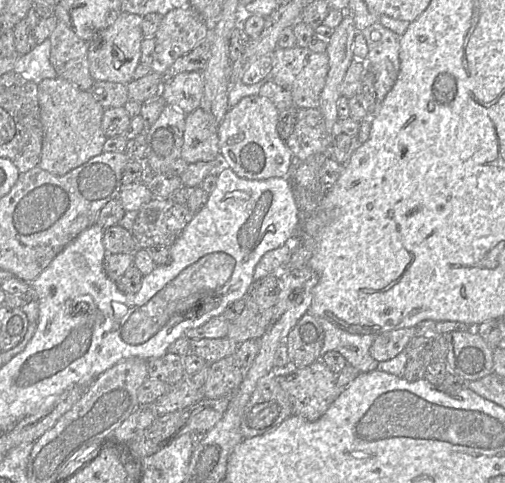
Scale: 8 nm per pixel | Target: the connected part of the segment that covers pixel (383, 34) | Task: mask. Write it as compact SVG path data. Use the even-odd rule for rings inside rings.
M380 22L372 24L360 33L362 33L366 40L368 55L365 60L359 61L365 61L366 70L372 72L375 76L376 99L379 105L394 86L399 74L400 36L382 26Z

